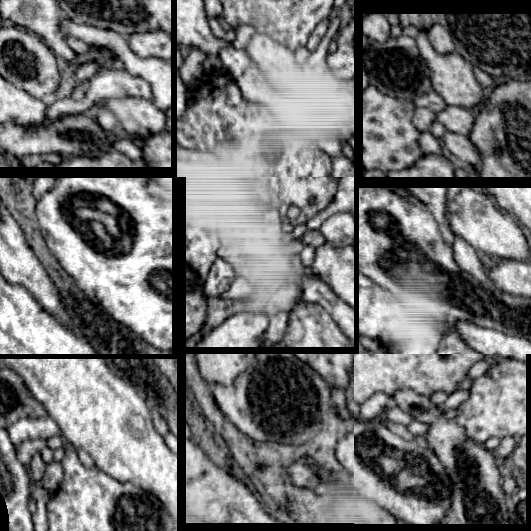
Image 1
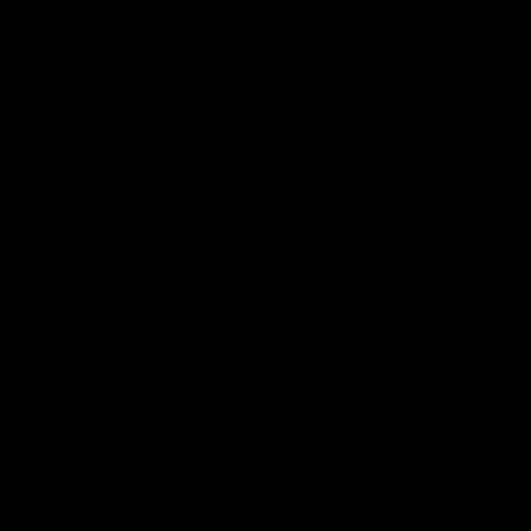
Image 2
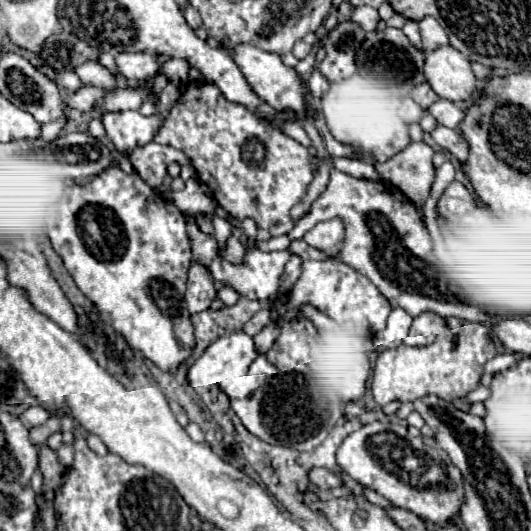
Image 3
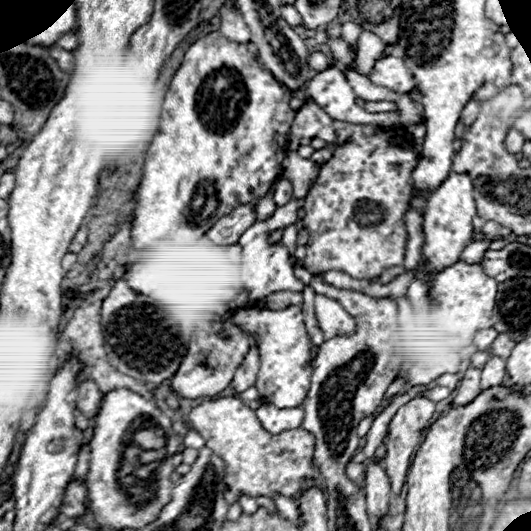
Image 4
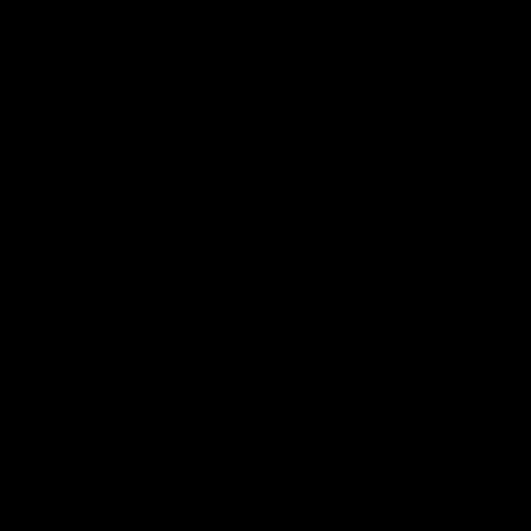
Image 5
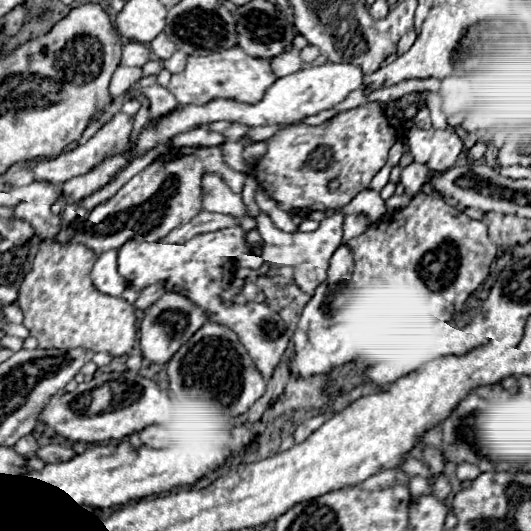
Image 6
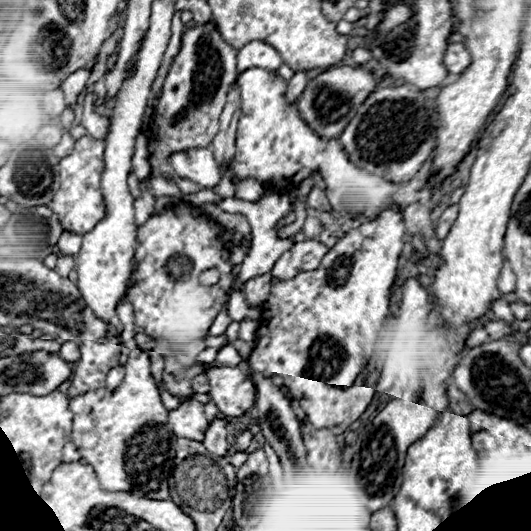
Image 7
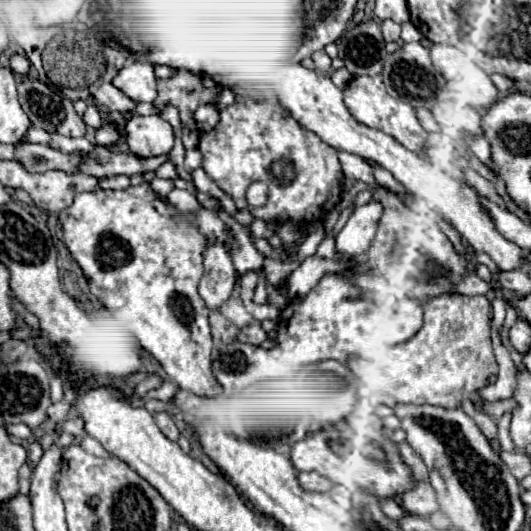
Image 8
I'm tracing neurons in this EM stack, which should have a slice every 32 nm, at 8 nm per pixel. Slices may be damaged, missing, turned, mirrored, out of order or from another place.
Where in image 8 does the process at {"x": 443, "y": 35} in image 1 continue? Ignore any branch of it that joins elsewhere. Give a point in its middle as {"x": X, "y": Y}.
{"x": 449, "y": 60}

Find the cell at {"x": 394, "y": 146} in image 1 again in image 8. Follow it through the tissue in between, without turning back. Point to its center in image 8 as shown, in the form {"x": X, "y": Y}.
{"x": 367, "y": 100}

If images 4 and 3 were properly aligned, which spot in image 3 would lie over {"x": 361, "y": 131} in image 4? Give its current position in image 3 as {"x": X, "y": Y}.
{"x": 175, "y": 123}

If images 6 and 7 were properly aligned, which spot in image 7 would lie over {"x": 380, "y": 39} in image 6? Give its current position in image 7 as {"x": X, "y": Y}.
{"x": 98, "y": 351}

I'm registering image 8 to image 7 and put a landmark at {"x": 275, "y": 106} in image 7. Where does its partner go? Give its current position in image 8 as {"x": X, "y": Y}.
{"x": 352, "y": 338}

